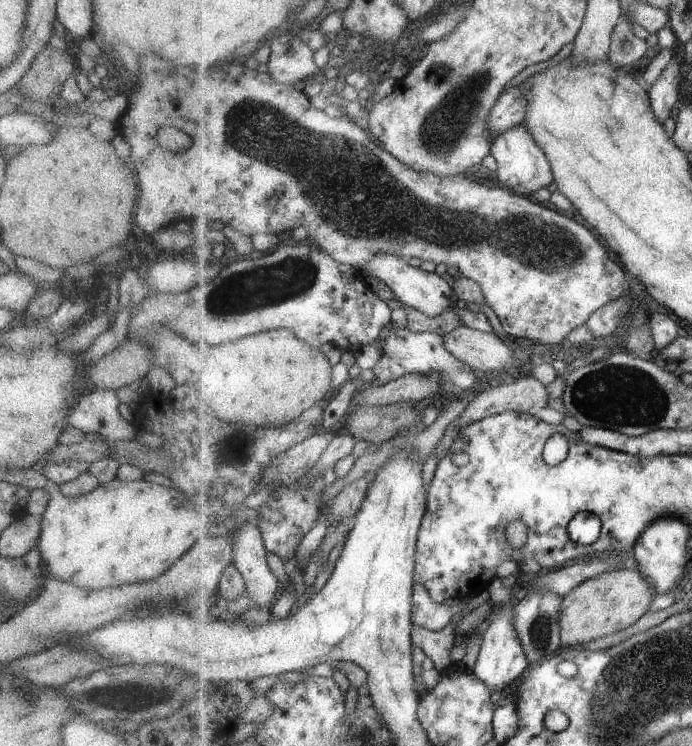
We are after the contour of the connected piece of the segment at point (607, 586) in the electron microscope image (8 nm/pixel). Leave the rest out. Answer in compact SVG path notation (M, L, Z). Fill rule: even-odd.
M639 568L608 571L586 580L565 596L561 606L563 646L586 644L626 630L651 610L657 596L655 586Z

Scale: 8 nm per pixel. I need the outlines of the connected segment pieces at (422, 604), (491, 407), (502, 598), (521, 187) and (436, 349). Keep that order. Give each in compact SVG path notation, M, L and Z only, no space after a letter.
M416 587L413 594L413 621L416 627L441 631L454 620L460 608L456 603L437 603L426 588Z
M532 373L516 377L510 384L486 388L473 400L460 419L460 431L475 422L506 411L530 413L530 410L550 407L554 400L549 386Z
M500 576L491 582L489 588L495 600L495 612L485 627L484 642L474 672L479 679L482 679L482 682L488 685L488 688L491 688L492 692L500 692L508 686L512 688L526 672L526 669L532 667L520 633L517 632L513 623L515 610L520 602L514 598L517 590L516 586L508 588Z
M524 123L501 132L493 142L492 155L498 162L496 174L502 184L515 193L532 197L538 191L550 186L557 180L553 161L545 148L534 138L533 132Z
M394 328L386 339L384 350L384 356L374 369L377 379L382 385L387 385L412 373L433 375L440 371L445 382L443 383L443 388L433 397L439 396L441 398L442 395L450 395L451 392L462 394L462 392L466 392L472 387L472 390L474 390L474 388L476 389L476 384L482 384L483 382L478 378L477 372L471 365L461 361L446 348L445 336L438 333L417 333L410 328Z

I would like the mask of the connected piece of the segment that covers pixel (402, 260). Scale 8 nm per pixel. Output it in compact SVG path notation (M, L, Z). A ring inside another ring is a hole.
M380 253L374 260L363 266L363 272L369 272L374 277L385 282L391 289L394 298L405 307L414 307L430 316L442 316L451 311L453 306L457 308L457 298L454 286L440 274L426 272L408 264L408 257L400 257L398 254L389 255Z

